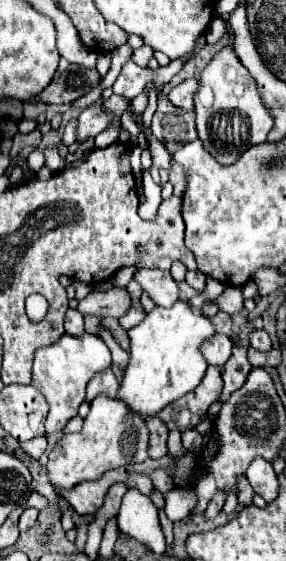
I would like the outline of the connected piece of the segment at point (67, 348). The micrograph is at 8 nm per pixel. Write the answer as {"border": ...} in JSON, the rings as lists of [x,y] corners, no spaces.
{"border":[[[67,334],[61,336],[55,344],[43,346],[35,352],[33,360],[33,386],[47,398],[49,402],[49,416],[45,422],[47,436],[61,432],[65,424],[77,416],[81,402],[85,400],[87,382],[93,374],[105,370],[111,364],[111,352],[105,342],[93,334],[83,334],[81,338],[69,338]]]}

